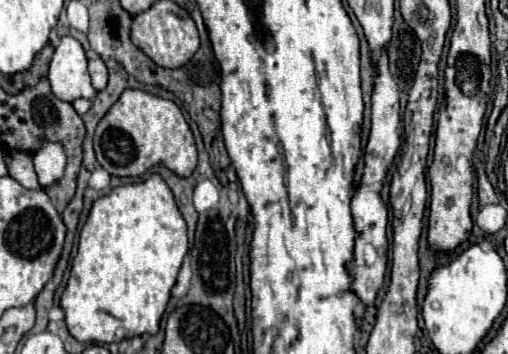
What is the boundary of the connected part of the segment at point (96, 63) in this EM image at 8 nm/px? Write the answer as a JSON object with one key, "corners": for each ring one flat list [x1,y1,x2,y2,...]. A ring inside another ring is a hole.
{"corners":[[100,57,90,59,88,61,88,71,90,71,90,77,92,77,94,89,104,91,106,85,108,85,108,71,106,71,106,65,102,63,102,59]]}

